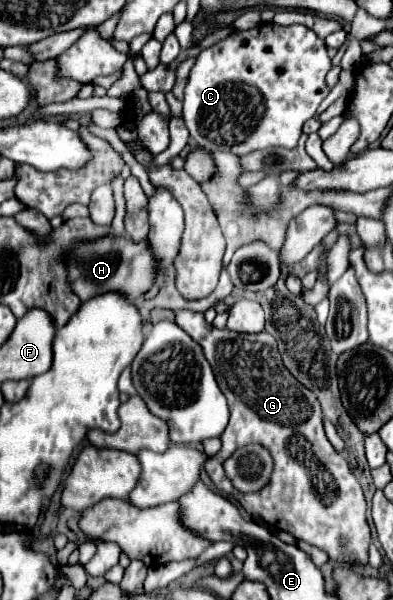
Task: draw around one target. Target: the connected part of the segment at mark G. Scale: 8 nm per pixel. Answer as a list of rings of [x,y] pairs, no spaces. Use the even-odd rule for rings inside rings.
[[[189,309],[177,311],[175,323],[203,347],[231,411],[231,421],[221,435],[221,451],[205,463],[205,471],[215,487],[237,499],[249,515],[257,513],[273,529],[287,531],[295,539],[327,551],[335,563],[365,565],[371,529],[365,517],[367,505],[361,485],[343,455],[327,441],[323,413],[315,393],[303,387],[285,369],[275,337],[265,331],[255,335],[229,329],[217,331],[213,325],[205,323],[203,313]],[[249,443],[259,443],[271,453],[273,473],[267,487],[253,493],[241,493],[227,479],[223,463],[235,449]]]

